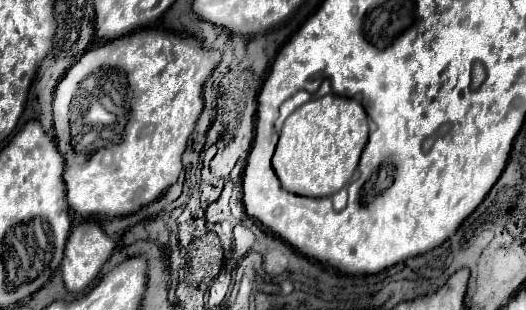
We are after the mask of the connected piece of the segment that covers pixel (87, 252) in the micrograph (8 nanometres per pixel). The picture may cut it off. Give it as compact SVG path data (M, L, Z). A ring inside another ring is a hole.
M83 222L73 228L61 262L63 282L69 292L83 292L109 260L115 242L97 222Z

